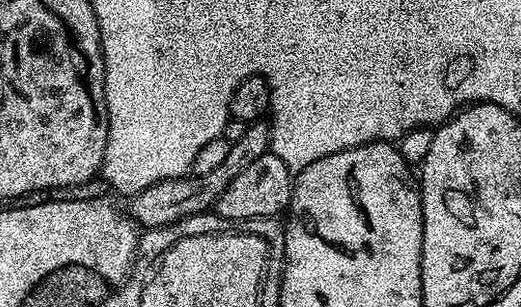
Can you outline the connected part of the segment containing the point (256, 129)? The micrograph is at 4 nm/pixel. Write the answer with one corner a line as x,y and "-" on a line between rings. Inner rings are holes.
267,121
249,122
246,128
246,136
242,140
231,143
226,152
226,160
214,168
214,172
199,176
185,176
182,178
167,178
161,182
150,184
150,188
140,190
131,195
132,210
130,214
141,227
151,228
154,226
171,226
186,217
188,214
203,214
215,203
222,192
246,168
246,164
254,164
258,156
269,153
272,145
272,131

